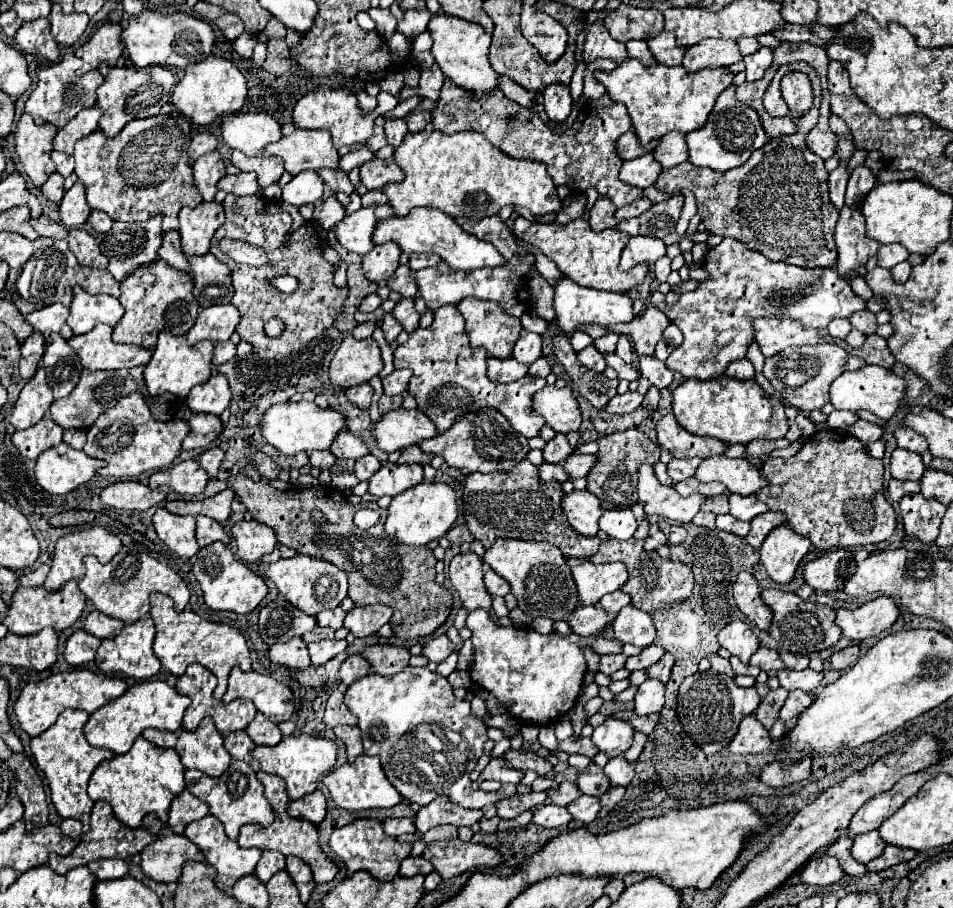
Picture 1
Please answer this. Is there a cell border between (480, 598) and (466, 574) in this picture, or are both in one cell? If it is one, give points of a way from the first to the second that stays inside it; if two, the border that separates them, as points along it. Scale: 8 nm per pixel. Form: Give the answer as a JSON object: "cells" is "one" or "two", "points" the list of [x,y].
{"cells":"one","points":[[477,583]]}

